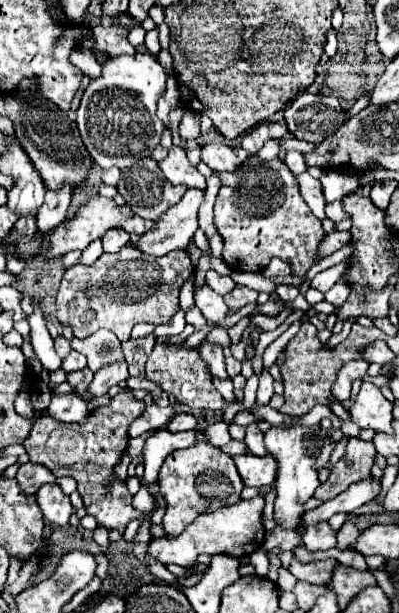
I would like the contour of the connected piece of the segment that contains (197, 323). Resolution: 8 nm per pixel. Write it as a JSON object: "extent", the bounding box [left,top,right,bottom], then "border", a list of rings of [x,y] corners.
{"extent":[187,306,207,330],"border":[[[193,306],[191,310],[187,310],[187,324],[193,324],[195,330],[201,330],[207,326],[207,320],[203,318],[203,314],[199,312],[197,306]]]}

